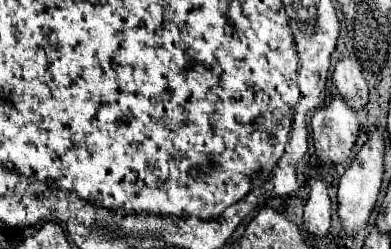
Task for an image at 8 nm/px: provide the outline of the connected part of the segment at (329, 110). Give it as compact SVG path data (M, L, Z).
M334 91L334 99L324 109L316 111L312 117L312 139L320 163L340 165L352 157L352 147L358 139L358 119L356 113L346 105L346 101Z

